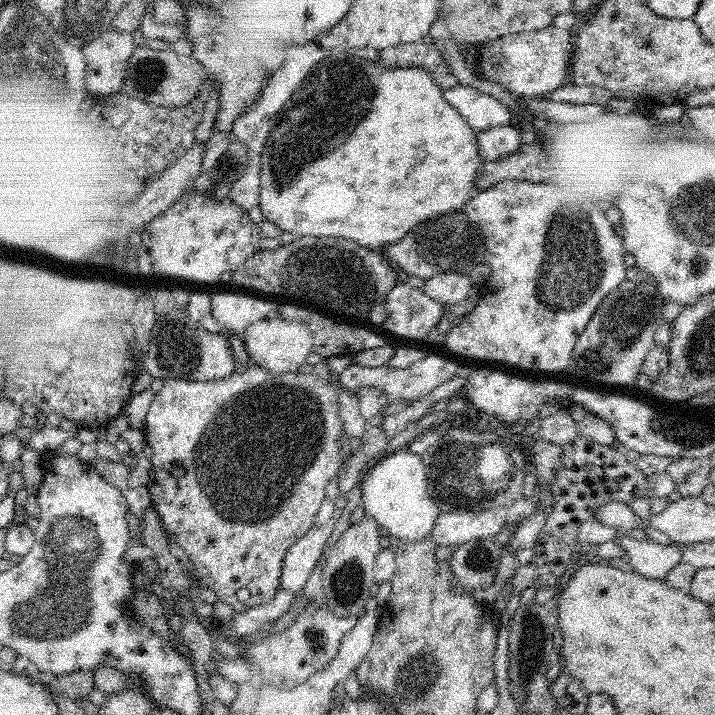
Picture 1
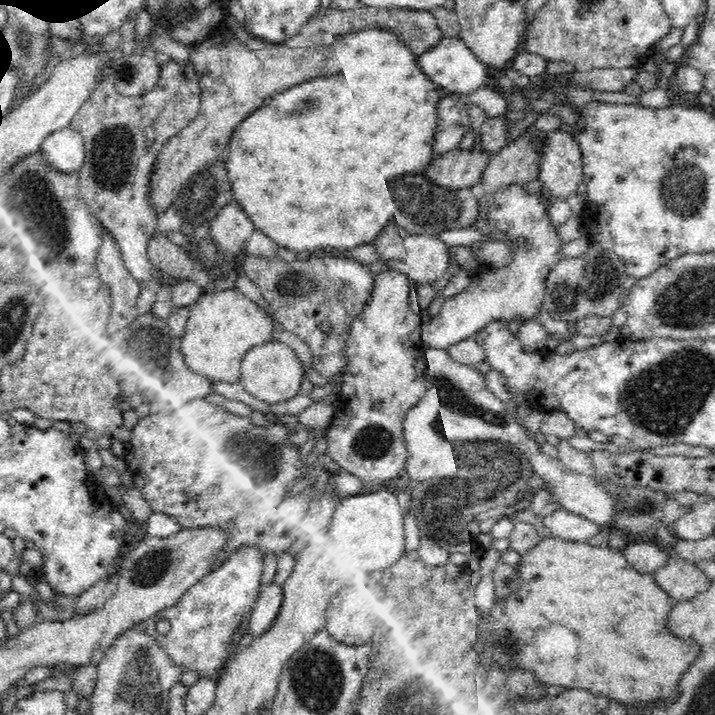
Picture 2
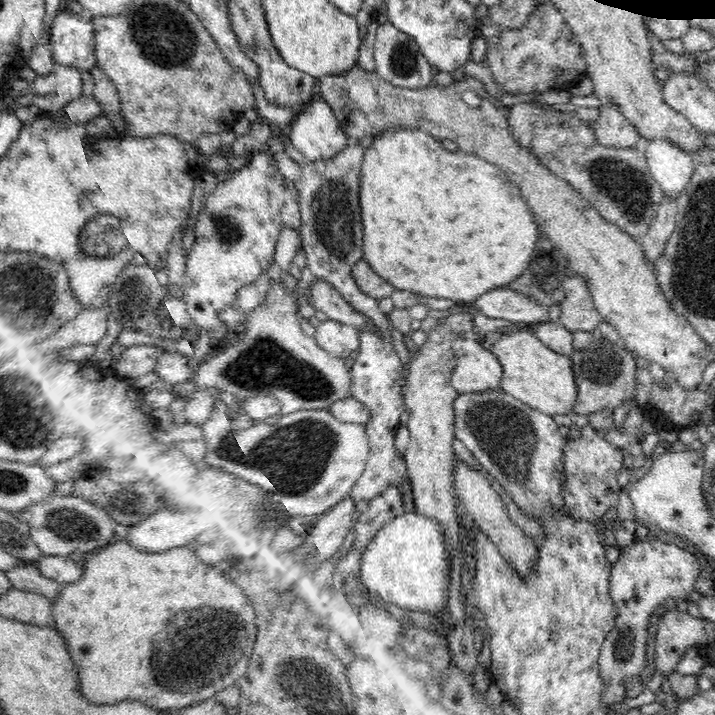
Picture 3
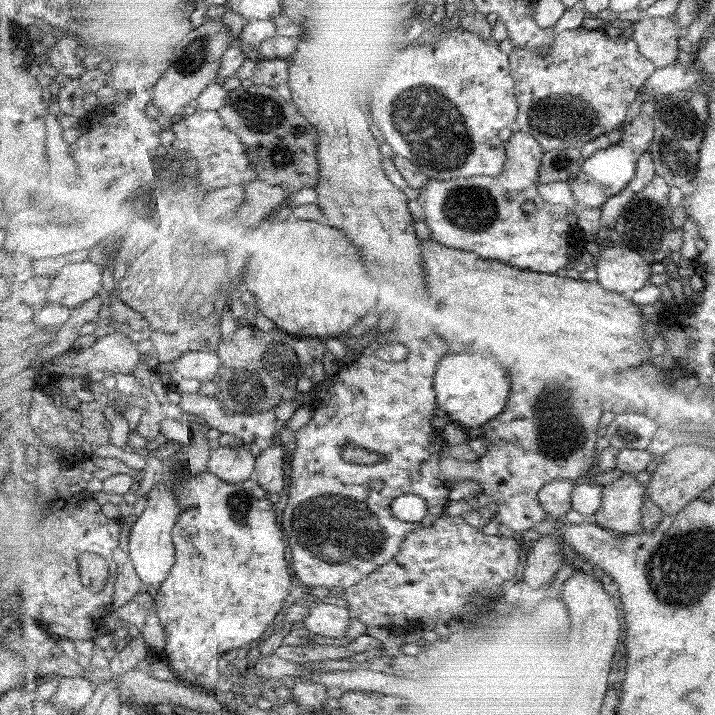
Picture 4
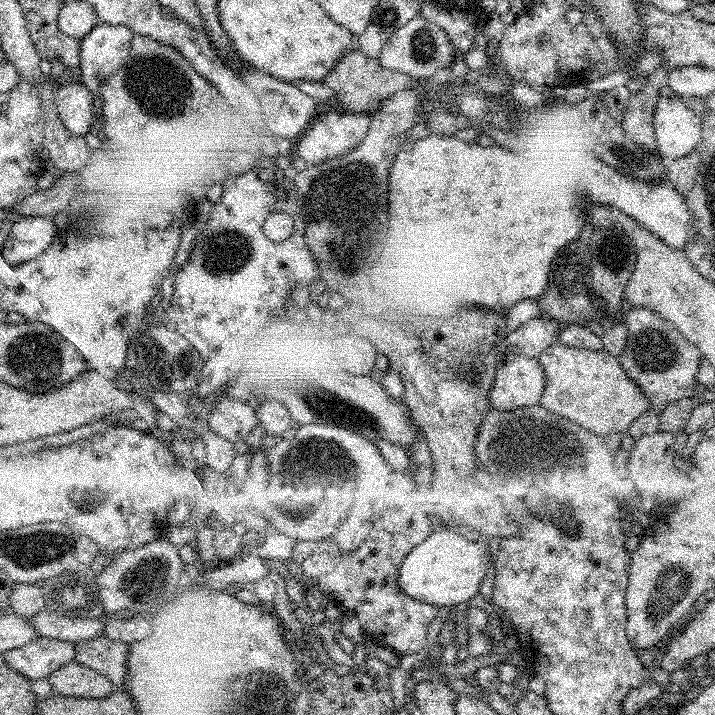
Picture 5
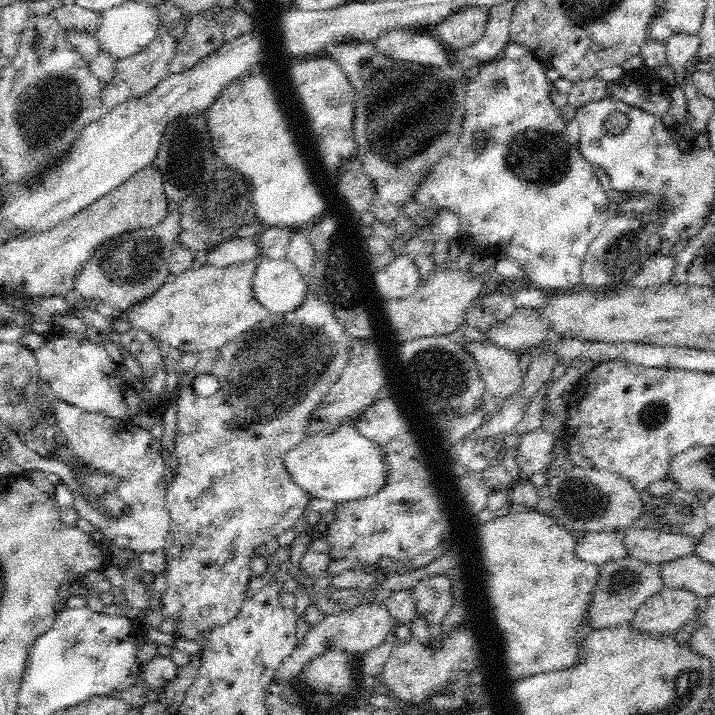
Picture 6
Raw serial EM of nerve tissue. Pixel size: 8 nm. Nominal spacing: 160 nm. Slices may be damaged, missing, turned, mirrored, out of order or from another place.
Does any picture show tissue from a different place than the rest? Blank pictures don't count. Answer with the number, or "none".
4

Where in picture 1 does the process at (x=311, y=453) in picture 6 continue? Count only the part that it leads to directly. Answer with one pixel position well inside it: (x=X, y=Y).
(x=395, y=487)

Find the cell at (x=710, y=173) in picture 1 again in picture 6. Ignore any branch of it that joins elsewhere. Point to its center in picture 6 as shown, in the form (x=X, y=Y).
(x=645, y=161)

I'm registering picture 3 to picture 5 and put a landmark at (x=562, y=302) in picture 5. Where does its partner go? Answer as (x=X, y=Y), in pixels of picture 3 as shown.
(x=539, y=306)

